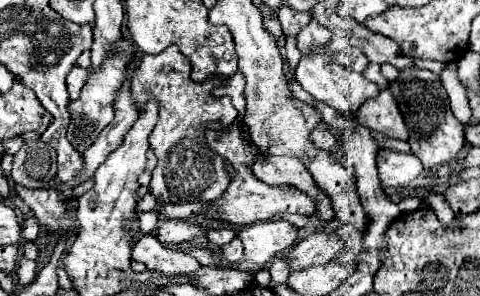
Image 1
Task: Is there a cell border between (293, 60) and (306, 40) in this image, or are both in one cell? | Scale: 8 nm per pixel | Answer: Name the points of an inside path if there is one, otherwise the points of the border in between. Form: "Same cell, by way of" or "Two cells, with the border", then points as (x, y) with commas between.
Two cells, with the border (296, 37), (296, 46), (298, 47), (298, 50), (302, 52), (303, 55)

